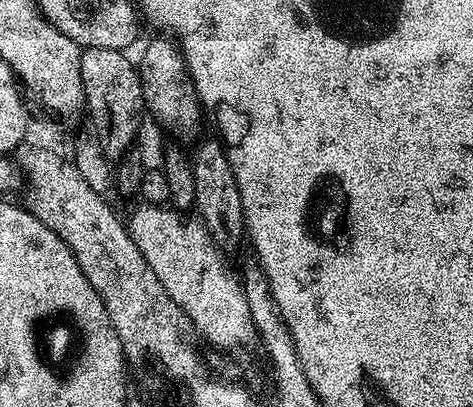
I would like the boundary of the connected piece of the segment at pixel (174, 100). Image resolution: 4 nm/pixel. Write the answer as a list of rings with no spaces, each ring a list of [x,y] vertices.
[[[165,34],[158,36],[161,37],[151,41],[142,50],[141,60],[139,59],[137,64],[137,72],[141,76],[144,107],[148,115],[150,112],[173,138],[181,142],[193,139],[196,141],[202,135],[200,132],[203,109],[197,100],[197,91],[185,65],[185,56],[181,53],[176,40]]]

